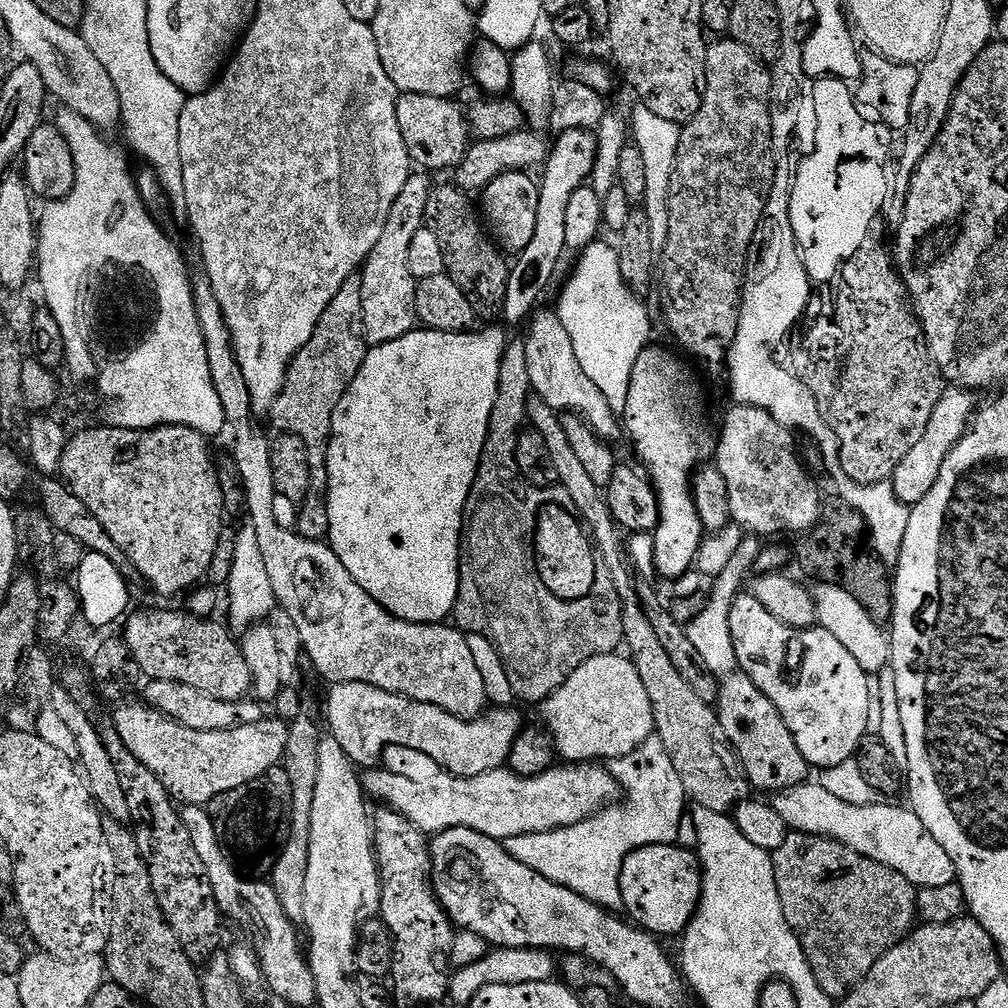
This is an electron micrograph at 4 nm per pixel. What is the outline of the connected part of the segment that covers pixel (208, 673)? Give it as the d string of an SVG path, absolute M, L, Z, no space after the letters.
M184 610L180 612L134 612L127 617L123 625L125 628L122 640L128 645L130 654L148 680L182 682L186 686L202 690L210 697L222 698L223 701L240 701L251 695L250 668L240 650L237 637L232 637L233 633L227 627L216 628L215 619L189 616Z

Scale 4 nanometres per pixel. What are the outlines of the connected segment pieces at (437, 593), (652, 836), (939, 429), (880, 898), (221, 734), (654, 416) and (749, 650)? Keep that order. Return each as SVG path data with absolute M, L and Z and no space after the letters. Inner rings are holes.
M496 326L485 327L488 328L485 332L413 330L394 342L369 347L362 362L362 370L358 370L342 402L338 402L338 410L334 410L332 437L328 443L330 530L326 537L327 543L331 544L334 554L338 554L342 566L350 570L350 578L354 578L354 582L358 582L358 586L362 586L362 590L374 598L374 602L406 622L438 624L447 621L456 605L460 589L460 533L464 531L464 507L478 474L482 446L488 437L490 414L494 410L494 398L498 398L498 370L504 350L510 343L502 329L492 327Z
M652 735L640 748L611 761L610 771L624 793L622 799L608 805L588 820L552 832L522 834L503 841L503 846L522 866L530 866L542 878L582 894L598 907L613 914L624 912L620 875L626 858L634 850L651 844L676 844L684 824L686 797L682 778L666 754L659 736Z
M955 386L945 387L943 394L940 395L938 406L934 406L934 414L930 414L930 423L926 425L926 434L922 434L922 439L914 445L910 454L898 462L898 470L894 470L890 481L892 489L897 498L906 505L914 505L922 502L926 494L930 494L930 486L938 482L938 474L942 470L942 462L954 450L954 446L959 442L964 433L970 427L970 421L977 411L978 403L971 391Z
M789 831L786 842L772 853L772 865L786 922L794 930L806 954L810 970L814 970L814 978L818 978L818 986L826 990L833 1002L843 1000L857 988L866 974L874 970L878 958L887 954L895 944L902 943L917 923L916 885L902 878L898 870L890 870L890 866L882 866L836 840Z
M124 702L116 712L114 723L118 738L126 742L126 750L156 775L158 782L166 786L172 799L184 806L207 806L218 794L226 790L238 790L254 778L262 778L284 759L288 724L277 718L265 718L250 726L238 726L234 730L190 730L168 716L164 716L149 704Z
M644 348L638 354L638 362L634 362L630 394L626 394L626 410L622 413L623 431L632 439L640 455L639 463L646 469L660 500L654 558L657 573L668 580L686 575L700 556L706 532L696 505L694 473L715 457L718 439L714 428L712 432L708 425L700 380L688 369L689 361L684 360L679 360L668 348Z
M741 594L732 603L730 610L730 638L734 638L734 654L739 671L749 676L774 702L778 714L782 714L782 722L790 726L790 734L794 734L794 742L798 742L798 750L802 750L802 758L813 769L833 768L842 762L853 759L860 750L860 744L868 733L864 731L866 718L866 689L862 666L850 655L850 650L834 638L834 634L823 630L807 628L787 628L774 614L770 614L751 594Z

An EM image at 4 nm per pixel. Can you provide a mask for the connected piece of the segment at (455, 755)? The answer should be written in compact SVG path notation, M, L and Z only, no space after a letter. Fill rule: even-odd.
M342 682L327 690L328 701L322 704L327 731L346 750L352 763L364 770L375 769L387 748L409 748L421 752L425 761L436 764L451 776L486 774L507 765L510 750L522 731L520 716L512 708L493 707L475 720L463 720L438 706L414 702L366 682Z

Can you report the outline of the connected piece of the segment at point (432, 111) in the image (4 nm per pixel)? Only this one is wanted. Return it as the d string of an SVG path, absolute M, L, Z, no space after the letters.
M406 92L397 95L398 130L402 130L402 142L406 142L408 157L413 165L429 173L437 174L443 168L455 170L470 147L470 129L463 107L455 99L430 94Z

